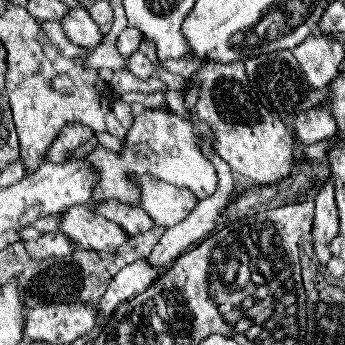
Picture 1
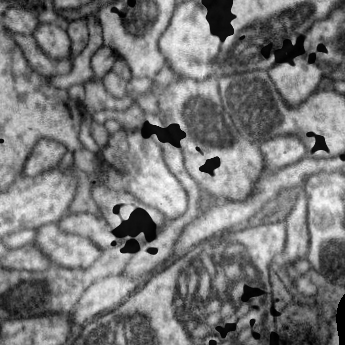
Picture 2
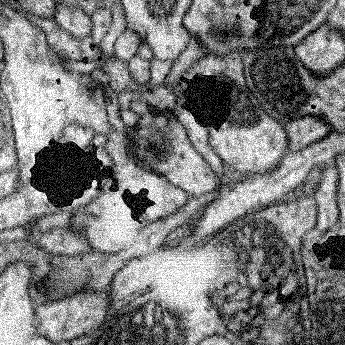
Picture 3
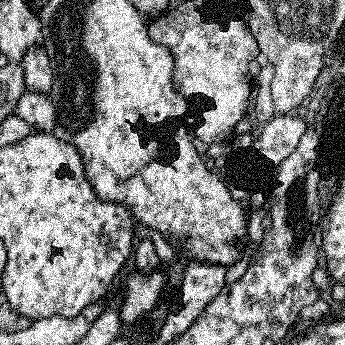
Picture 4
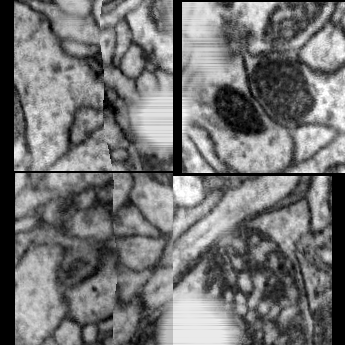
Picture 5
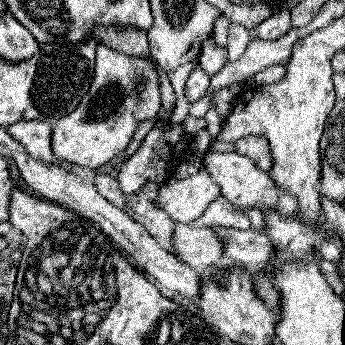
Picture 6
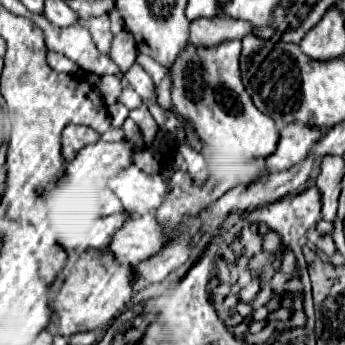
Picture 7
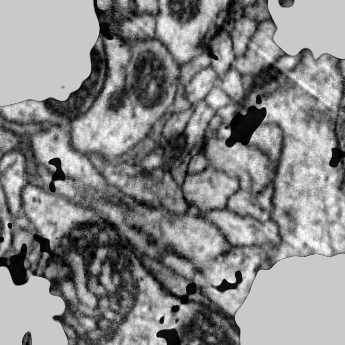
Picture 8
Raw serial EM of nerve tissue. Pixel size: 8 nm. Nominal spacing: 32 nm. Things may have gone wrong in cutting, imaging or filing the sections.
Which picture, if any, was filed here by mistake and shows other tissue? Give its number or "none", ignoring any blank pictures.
4

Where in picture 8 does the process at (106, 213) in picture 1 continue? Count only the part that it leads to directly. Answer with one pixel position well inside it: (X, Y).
(245, 204)

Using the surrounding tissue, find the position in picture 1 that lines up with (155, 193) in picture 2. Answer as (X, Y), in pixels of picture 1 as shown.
(183, 174)

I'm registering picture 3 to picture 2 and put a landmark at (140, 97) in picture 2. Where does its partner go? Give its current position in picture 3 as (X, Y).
(166, 78)

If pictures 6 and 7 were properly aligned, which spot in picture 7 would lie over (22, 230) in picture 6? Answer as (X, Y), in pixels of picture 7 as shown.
(304, 231)

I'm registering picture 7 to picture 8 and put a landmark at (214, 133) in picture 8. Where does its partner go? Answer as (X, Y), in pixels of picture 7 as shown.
(130, 133)

